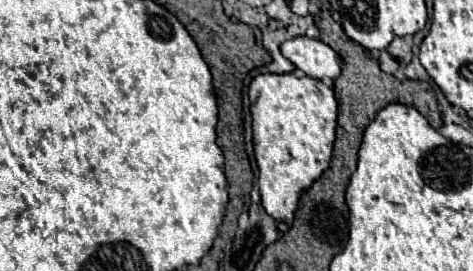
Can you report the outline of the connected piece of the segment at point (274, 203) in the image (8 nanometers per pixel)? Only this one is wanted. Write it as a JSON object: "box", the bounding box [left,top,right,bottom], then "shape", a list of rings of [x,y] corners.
{"box":[250,74,338,224],"shape":[[[260,74],[250,82],[254,96],[252,128],[254,156],[258,162],[260,194],[264,210],[282,222],[292,224],[300,194],[328,168],[336,138],[338,102],[322,80],[294,74]]]}

